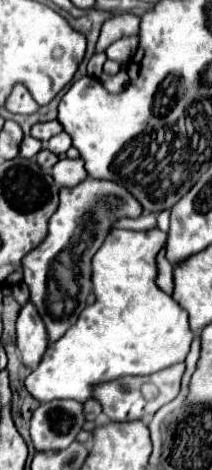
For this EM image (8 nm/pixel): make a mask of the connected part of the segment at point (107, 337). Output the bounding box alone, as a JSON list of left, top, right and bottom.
[25,230,195,402]

